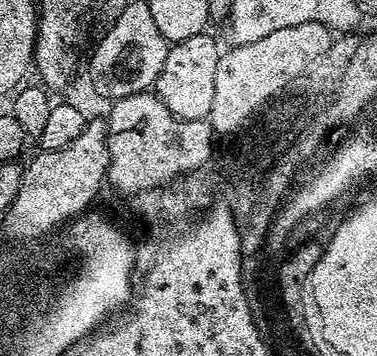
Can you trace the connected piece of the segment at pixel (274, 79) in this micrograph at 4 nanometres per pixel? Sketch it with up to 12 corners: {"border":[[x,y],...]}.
{"border":[[312,21],[233,45],[208,122],[233,133],[334,34]]}

